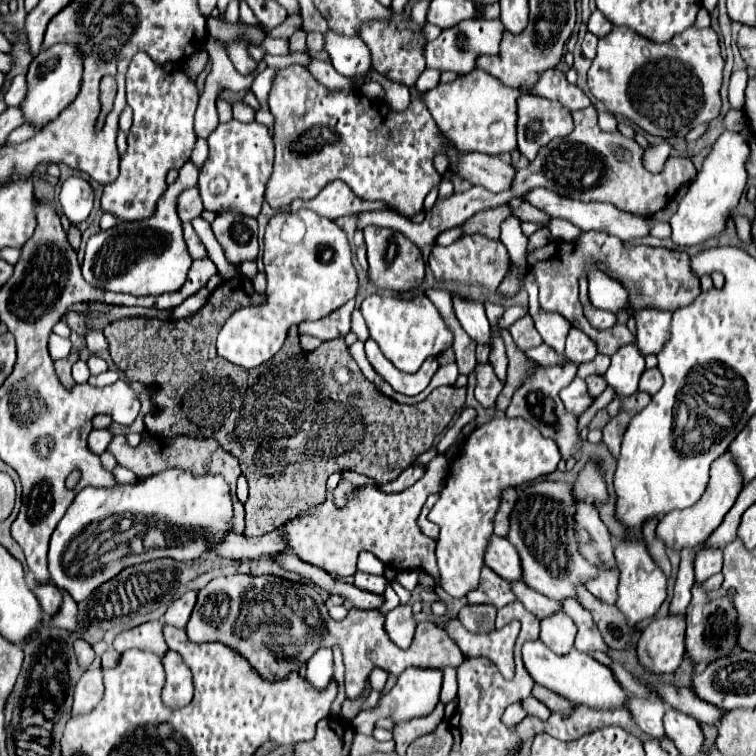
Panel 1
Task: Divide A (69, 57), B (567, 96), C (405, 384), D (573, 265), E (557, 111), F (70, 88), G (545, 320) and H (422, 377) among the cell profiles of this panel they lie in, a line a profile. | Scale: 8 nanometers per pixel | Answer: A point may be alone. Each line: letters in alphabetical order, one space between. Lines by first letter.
A F
B
C H
D
E
G

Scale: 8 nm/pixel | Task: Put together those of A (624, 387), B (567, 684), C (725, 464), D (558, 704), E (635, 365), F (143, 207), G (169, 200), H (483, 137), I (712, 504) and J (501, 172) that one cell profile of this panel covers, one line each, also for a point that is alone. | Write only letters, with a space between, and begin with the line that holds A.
A E
B
C I
D
F
G
H
J

